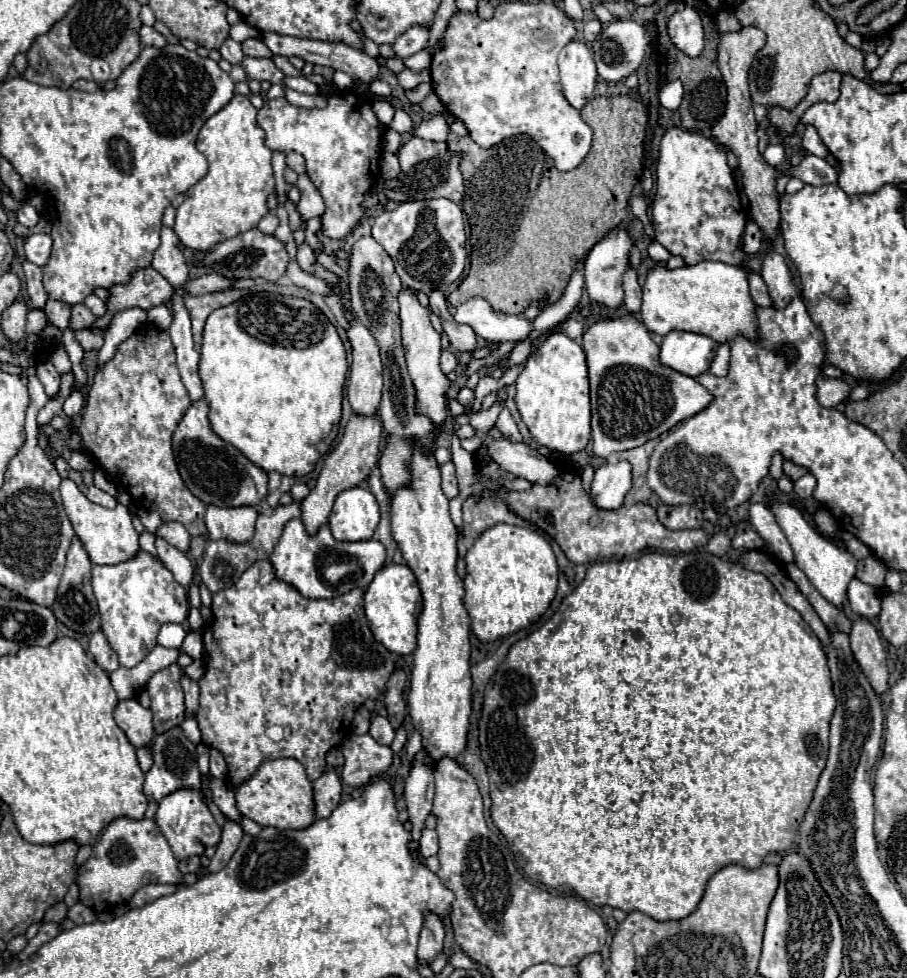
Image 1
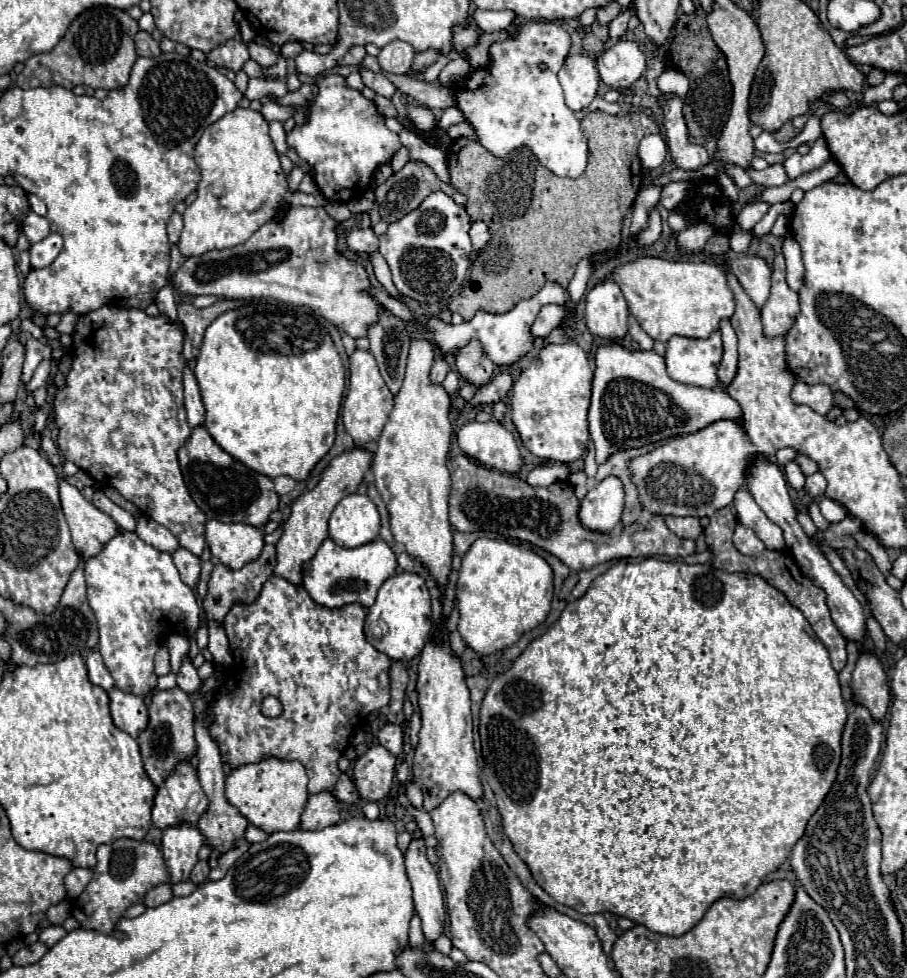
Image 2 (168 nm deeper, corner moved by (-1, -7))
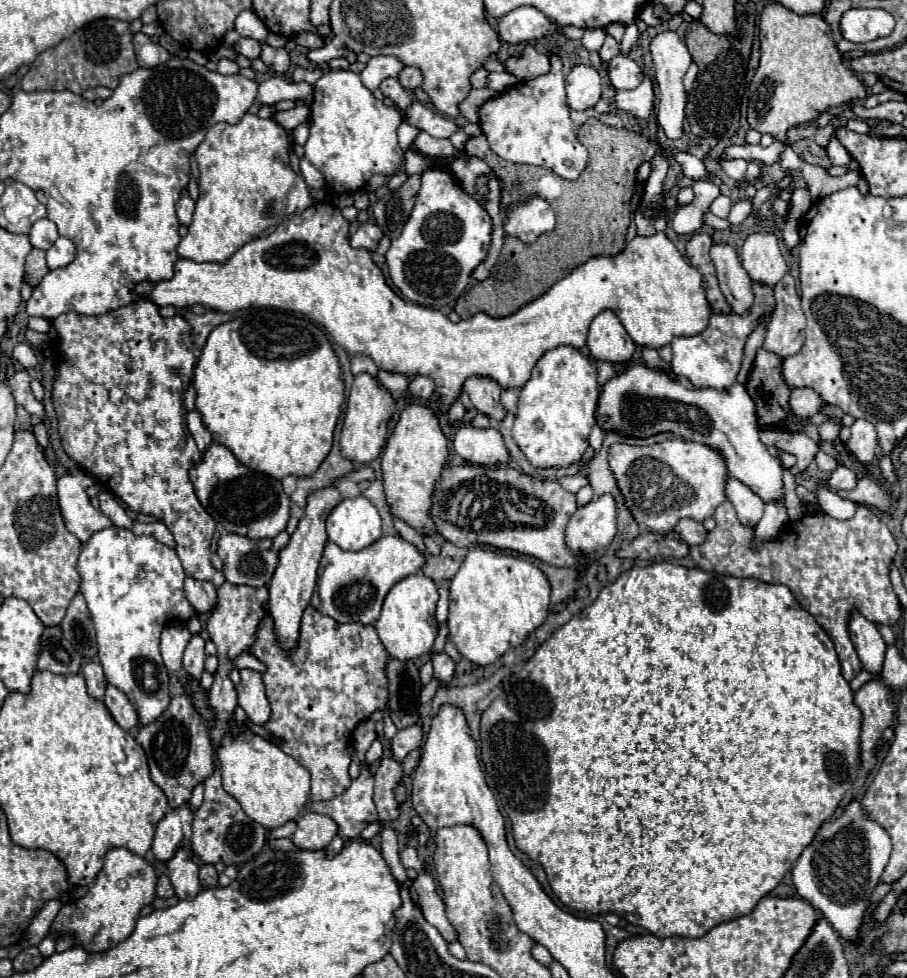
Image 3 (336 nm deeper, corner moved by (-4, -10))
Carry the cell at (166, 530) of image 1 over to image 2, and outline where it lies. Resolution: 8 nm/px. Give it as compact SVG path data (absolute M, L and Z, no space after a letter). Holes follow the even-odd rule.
M139 517L137 521L137 531L135 531L145 543L153 545L155 549L159 551L165 551L165 553L173 553L177 547L179 547L179 541L177 537L165 529L163 525L155 523L151 517Z

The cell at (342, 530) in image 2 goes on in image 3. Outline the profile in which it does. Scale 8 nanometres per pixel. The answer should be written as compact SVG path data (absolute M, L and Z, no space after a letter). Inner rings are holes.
M346 498L326 518L326 532L340 548L362 550L382 536L382 520L368 498Z

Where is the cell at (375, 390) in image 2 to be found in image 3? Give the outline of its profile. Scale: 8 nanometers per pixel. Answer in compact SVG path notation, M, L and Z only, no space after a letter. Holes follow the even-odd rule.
M358 374L354 378L348 402L346 402L346 412L344 412L344 426L340 432L340 450L342 456L358 462L358 464L368 464L374 458L382 454L382 448L386 446L388 438L388 418L394 414L396 404L388 390L370 374Z

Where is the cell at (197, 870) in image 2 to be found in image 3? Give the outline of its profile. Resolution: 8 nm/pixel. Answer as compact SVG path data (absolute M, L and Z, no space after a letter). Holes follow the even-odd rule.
M210 864L200 866L200 884L202 884L204 888L218 886L218 872L216 872L214 866L210 866Z

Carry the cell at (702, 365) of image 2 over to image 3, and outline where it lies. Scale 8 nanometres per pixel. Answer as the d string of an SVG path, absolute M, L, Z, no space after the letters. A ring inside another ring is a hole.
M752 280L752 292L754 292L754 304L750 306L750 310L746 314L720 314L720 312L712 312L710 314L710 324L702 334L690 336L690 338L674 338L672 340L672 370L676 372L676 376L688 378L696 388L716 388L716 390L726 390L736 382L736 374L740 370L740 362L742 362L742 352L744 352L744 344L748 340L748 336L752 334L752 330L756 330L756 326L766 318L770 318L776 300L774 300L774 288L772 286L764 286L760 282Z

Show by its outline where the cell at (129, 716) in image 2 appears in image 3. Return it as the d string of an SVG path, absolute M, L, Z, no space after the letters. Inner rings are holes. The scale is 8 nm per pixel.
M112 684L106 686L106 696L104 696L104 704L108 708L108 712L112 714L112 718L124 728L124 730L132 730L138 724L138 716L134 706L130 704L130 700L126 700L126 694L120 692L118 688L114 688Z

